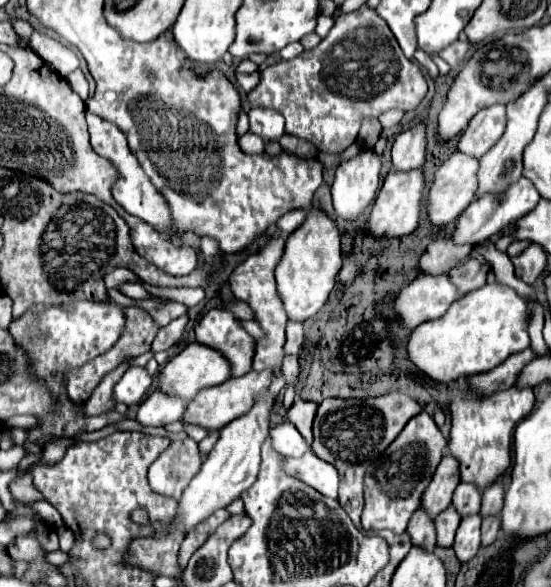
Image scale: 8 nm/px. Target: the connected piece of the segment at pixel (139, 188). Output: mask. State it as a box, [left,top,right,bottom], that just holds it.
[86,112,173,234]

